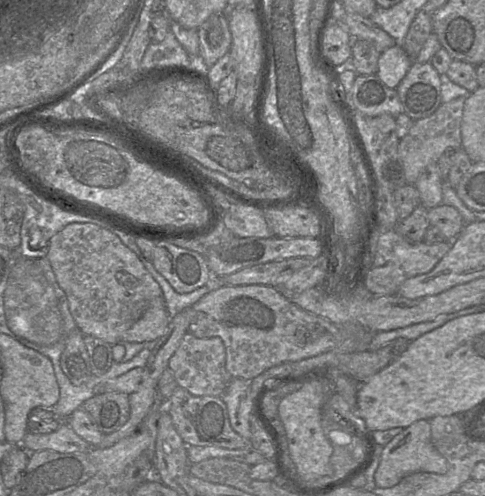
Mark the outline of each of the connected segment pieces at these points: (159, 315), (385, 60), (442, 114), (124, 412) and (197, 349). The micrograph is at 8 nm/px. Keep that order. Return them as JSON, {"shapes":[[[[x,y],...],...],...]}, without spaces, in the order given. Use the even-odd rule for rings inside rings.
{"shapes":[[[[151,307],[123,335],[120,342],[156,341],[170,322],[166,307]]],[[[400,45],[383,51],[378,59],[376,76],[389,88],[397,88],[408,73],[412,59]]],[[[466,97],[441,103],[430,116],[414,120],[408,134],[400,139],[398,154],[402,162],[407,185],[414,185],[421,173],[432,163],[437,163],[447,150],[462,148],[461,122]]],[[[101,392],[87,399],[83,408],[101,432],[110,434],[129,420],[129,395],[122,392]]],[[[187,332],[168,362],[179,386],[194,396],[221,396],[232,380],[226,369],[226,352],[221,338],[198,338]]]]}

